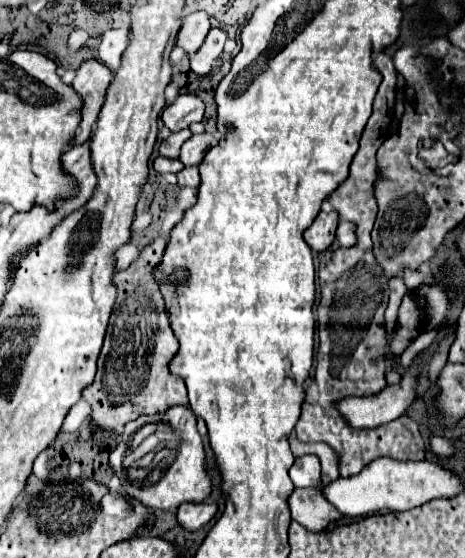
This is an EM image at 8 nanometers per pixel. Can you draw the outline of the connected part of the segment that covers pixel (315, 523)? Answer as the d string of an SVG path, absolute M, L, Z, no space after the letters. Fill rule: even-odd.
M311 488L293 490L289 498L289 508L293 520L297 520L299 524L303 524L313 532L326 530L330 524L337 524L343 518L343 515L321 496L319 490L311 490Z

